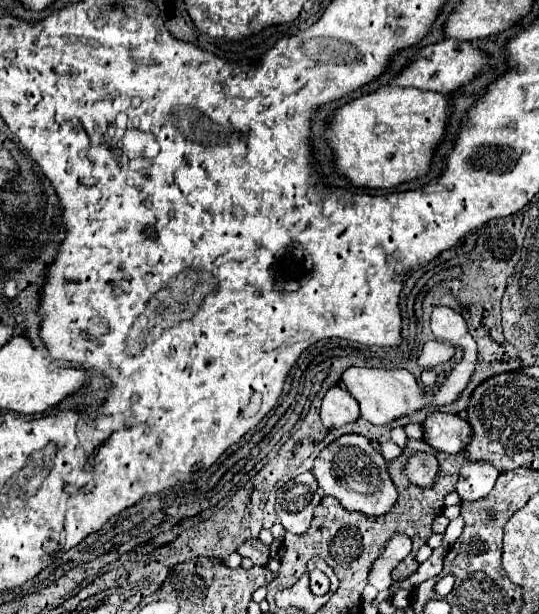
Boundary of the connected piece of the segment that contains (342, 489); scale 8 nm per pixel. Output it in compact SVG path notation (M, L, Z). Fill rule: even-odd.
M342 435L320 451L312 469L318 487L324 495L338 499L346 511L356 511L366 517L386 515L398 499L398 491L390 479L386 459L362 435Z

